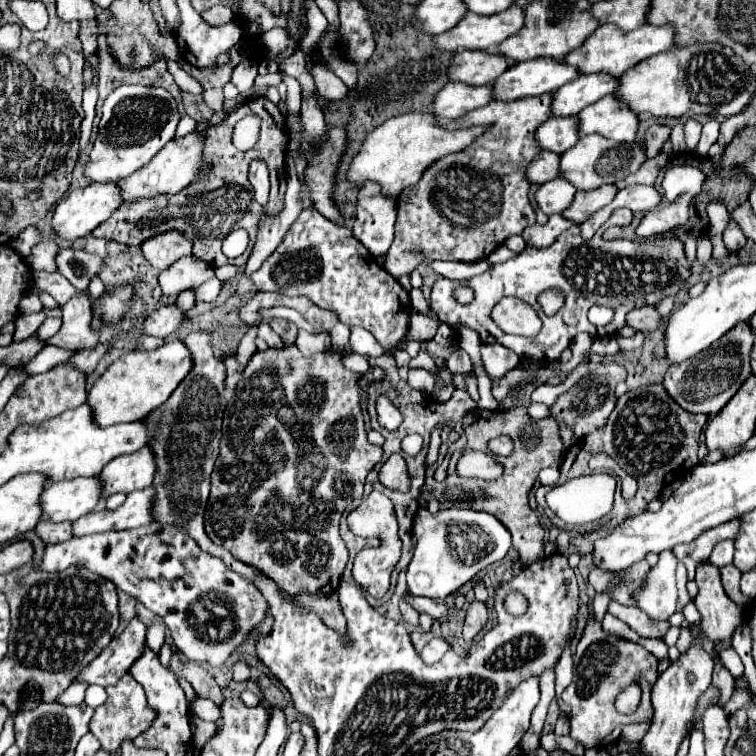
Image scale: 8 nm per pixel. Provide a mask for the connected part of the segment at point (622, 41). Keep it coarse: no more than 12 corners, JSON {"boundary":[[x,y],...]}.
{"boundary":[[672,25],[598,31],[562,61],[624,75],[674,47]]}

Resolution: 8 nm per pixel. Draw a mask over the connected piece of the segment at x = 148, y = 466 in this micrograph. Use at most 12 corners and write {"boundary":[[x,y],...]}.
{"boundary":[[150,445],[116,457],[100,473],[104,497],[154,483]]}

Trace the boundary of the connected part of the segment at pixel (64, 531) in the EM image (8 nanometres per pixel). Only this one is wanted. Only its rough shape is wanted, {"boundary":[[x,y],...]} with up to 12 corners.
{"boundary":[[38,521],[38,537],[46,545],[74,537],[72,521]]}

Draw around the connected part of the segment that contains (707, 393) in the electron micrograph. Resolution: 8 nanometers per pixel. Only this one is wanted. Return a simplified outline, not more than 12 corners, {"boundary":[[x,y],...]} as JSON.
{"boundary":[[736,325],[670,365],[664,387],[714,417],[750,369],[752,331]]}

